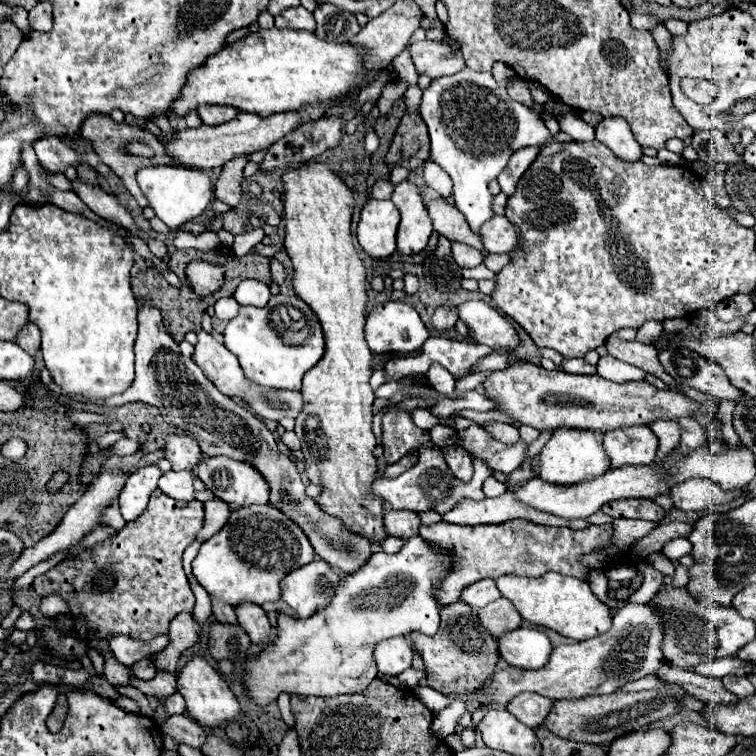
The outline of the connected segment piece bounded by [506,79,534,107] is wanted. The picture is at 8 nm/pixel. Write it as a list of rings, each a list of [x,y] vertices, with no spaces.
[[[520,79],[520,81],[516,81],[516,83],[508,83],[506,89],[508,89],[508,95],[510,95],[514,101],[518,101],[518,103],[522,103],[522,105],[526,105],[526,107],[532,107],[532,105],[534,105],[532,95],[530,95],[528,85],[526,85],[524,79]]]

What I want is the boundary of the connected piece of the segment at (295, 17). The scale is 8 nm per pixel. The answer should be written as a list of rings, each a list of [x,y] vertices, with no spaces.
[[[292,7],[292,9],[284,9],[278,17],[276,17],[276,27],[278,29],[304,29],[304,31],[314,31],[316,23],[314,17],[308,9],[304,7]]]

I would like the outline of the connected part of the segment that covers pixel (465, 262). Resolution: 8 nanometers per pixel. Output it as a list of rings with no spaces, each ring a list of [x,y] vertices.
[[[452,241],[452,253],[460,267],[476,267],[484,261],[482,251],[478,251],[466,243],[460,243],[460,241]]]

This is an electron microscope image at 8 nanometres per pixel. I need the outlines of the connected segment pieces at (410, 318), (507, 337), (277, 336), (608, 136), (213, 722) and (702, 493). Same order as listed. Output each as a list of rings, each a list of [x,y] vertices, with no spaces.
[[[388,301],[388,303],[376,305],[366,319],[366,341],[374,353],[388,353],[388,351],[390,353],[412,353],[412,351],[418,351],[420,345],[428,337],[430,337],[430,331],[422,323],[416,309],[400,301]]]
[[[466,301],[458,305],[458,317],[468,325],[468,335],[476,343],[484,343],[488,347],[510,347],[518,345],[516,329],[506,321],[506,317],[486,305],[484,301]]]
[[[272,295],[270,301],[272,303],[272,309],[270,307],[240,307],[238,315],[234,319],[228,321],[226,329],[224,329],[224,347],[230,349],[238,361],[240,361],[240,367],[244,371],[244,375],[256,383],[258,387],[264,387],[264,389],[290,389],[290,391],[300,391],[300,385],[302,385],[302,377],[304,373],[314,367],[320,357],[324,355],[324,335],[322,335],[322,329],[320,329],[320,323],[316,321],[316,315],[312,313],[312,309],[296,295]]]
[[[608,117],[596,125],[596,139],[604,143],[618,159],[634,163],[642,157],[642,147],[636,143],[624,119]]]
[[[194,657],[194,659],[190,659],[182,667],[182,671],[178,675],[178,681],[176,681],[176,691],[182,693],[182,697],[186,699],[186,711],[188,711],[188,715],[196,723],[200,723],[204,727],[220,727],[220,725],[226,725],[226,723],[234,721],[236,715],[240,713],[240,703],[234,697],[234,693],[230,691],[230,687],[226,685],[226,681],[202,657]]]
[[[688,479],[670,489],[674,507],[682,511],[706,511],[718,505],[726,505],[738,497],[744,497],[740,489],[724,491],[708,479]]]

